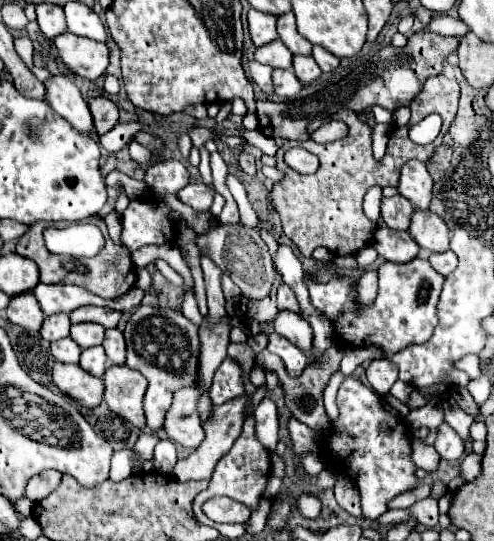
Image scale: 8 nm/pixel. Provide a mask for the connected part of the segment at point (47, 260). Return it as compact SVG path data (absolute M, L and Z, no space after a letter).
M33 223L31 229L19 237L19 243L17 243L17 253L23 255L23 257L29 257L33 259L37 265L39 265L39 273L41 273L41 283L69 283L69 285L81 285L85 287L87 291L103 297L103 299L115 299L115 297L121 297L125 295L133 285L135 285L135 265L131 263L131 255L127 249L115 245L109 237L107 237L107 243L103 247L103 251L91 259L79 259L75 261L75 257L65 257L65 255L53 255L47 247L45 247L45 241L43 241L43 229L45 229L45 223Z

